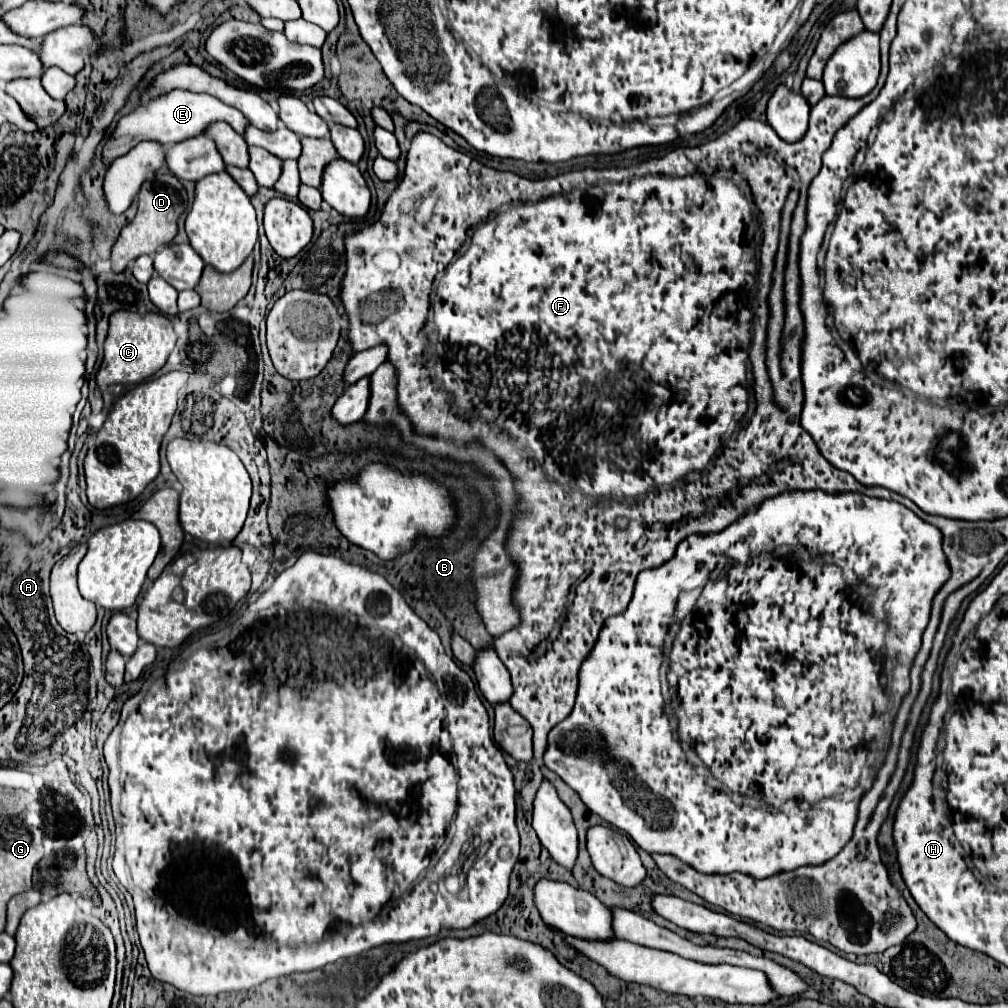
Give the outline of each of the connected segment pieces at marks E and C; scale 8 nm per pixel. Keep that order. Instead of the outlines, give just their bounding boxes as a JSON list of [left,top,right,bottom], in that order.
[[101,89,247,167],[97,311,177,385]]

